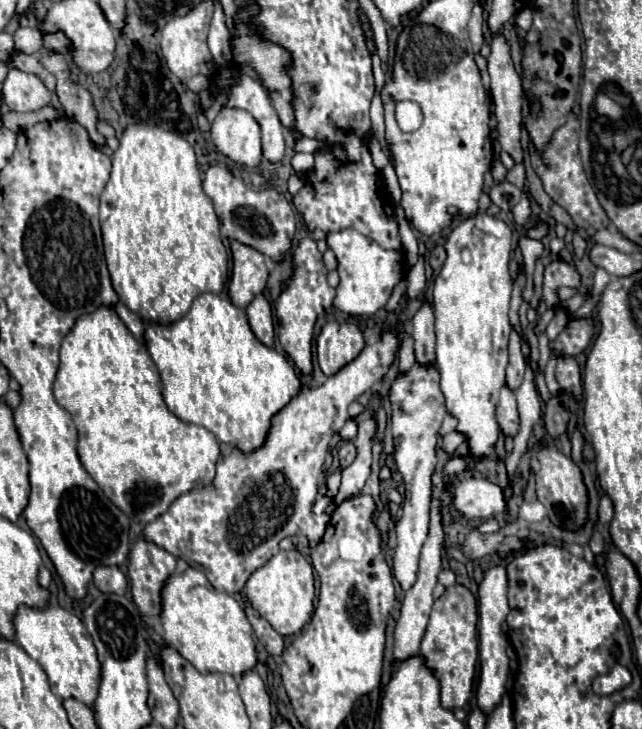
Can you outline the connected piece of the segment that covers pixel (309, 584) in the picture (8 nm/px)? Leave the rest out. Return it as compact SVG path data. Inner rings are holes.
M299 550L291 552L279 552L275 554L265 566L255 570L243 592L247 594L251 606L281 634L281 636L293 636L301 632L301 628L311 620L315 610L315 578L313 568L305 560L305 556Z

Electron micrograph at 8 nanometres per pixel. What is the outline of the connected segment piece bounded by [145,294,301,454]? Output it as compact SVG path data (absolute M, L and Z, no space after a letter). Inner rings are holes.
M223 294L197 296L191 310L169 326L149 324L145 328L145 342L161 374L163 398L169 410L183 422L207 428L219 442L231 444L243 454L263 446L263 440L267 440L267 432L271 428L271 416L283 410L301 390L299 376L289 360L277 350L261 344L247 324L245 310L231 304L231 300Z

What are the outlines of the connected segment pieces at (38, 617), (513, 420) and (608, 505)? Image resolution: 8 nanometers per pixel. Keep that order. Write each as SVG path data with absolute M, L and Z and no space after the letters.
M49 604L45 610L19 606L13 624L15 624L15 642L33 660L41 664L41 668L49 676L51 692L61 700L75 698L85 706L93 708L93 702L99 692L99 660L95 656L95 646L91 644L91 636L87 636L83 622L75 614L55 604Z
M503 386L499 404L497 404L497 422L505 436L515 436L519 430L519 414L517 414L517 402L511 388Z
M603 495L599 501L599 521L603 524L610 523L614 515L613 502L607 495Z

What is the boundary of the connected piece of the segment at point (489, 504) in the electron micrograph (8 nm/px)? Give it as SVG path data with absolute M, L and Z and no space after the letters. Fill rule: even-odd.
M469 476L453 486L455 506L467 518L489 520L507 510L507 500L503 488L485 480Z

